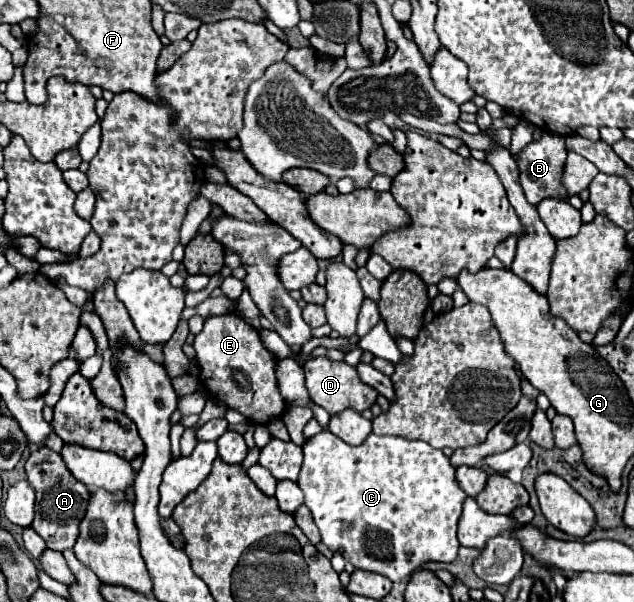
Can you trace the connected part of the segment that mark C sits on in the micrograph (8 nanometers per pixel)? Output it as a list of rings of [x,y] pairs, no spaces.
[[[321,430],[319,434],[315,434],[313,438],[309,438],[303,444],[303,454],[305,454],[305,460],[303,460],[303,466],[301,466],[301,474],[299,474],[297,484],[299,484],[299,488],[305,494],[305,506],[313,514],[313,520],[315,520],[319,532],[321,532],[323,544],[329,550],[333,550],[333,552],[341,552],[345,556],[345,560],[349,560],[355,568],[383,574],[393,584],[399,584],[405,578],[409,578],[409,574],[413,570],[417,570],[421,564],[425,564],[425,562],[453,562],[457,558],[457,552],[459,552],[459,546],[461,546],[459,540],[457,540],[457,522],[461,518],[463,502],[469,496],[461,490],[461,486],[457,482],[457,476],[455,476],[455,470],[457,468],[451,466],[449,458],[443,454],[443,450],[435,450],[433,446],[429,446],[423,440],[407,440],[407,438],[397,438],[397,436],[377,436],[373,432],[369,434],[369,438],[365,438],[365,442],[361,446],[349,446],[341,438],[337,438],[335,434],[331,434],[329,430]]]

